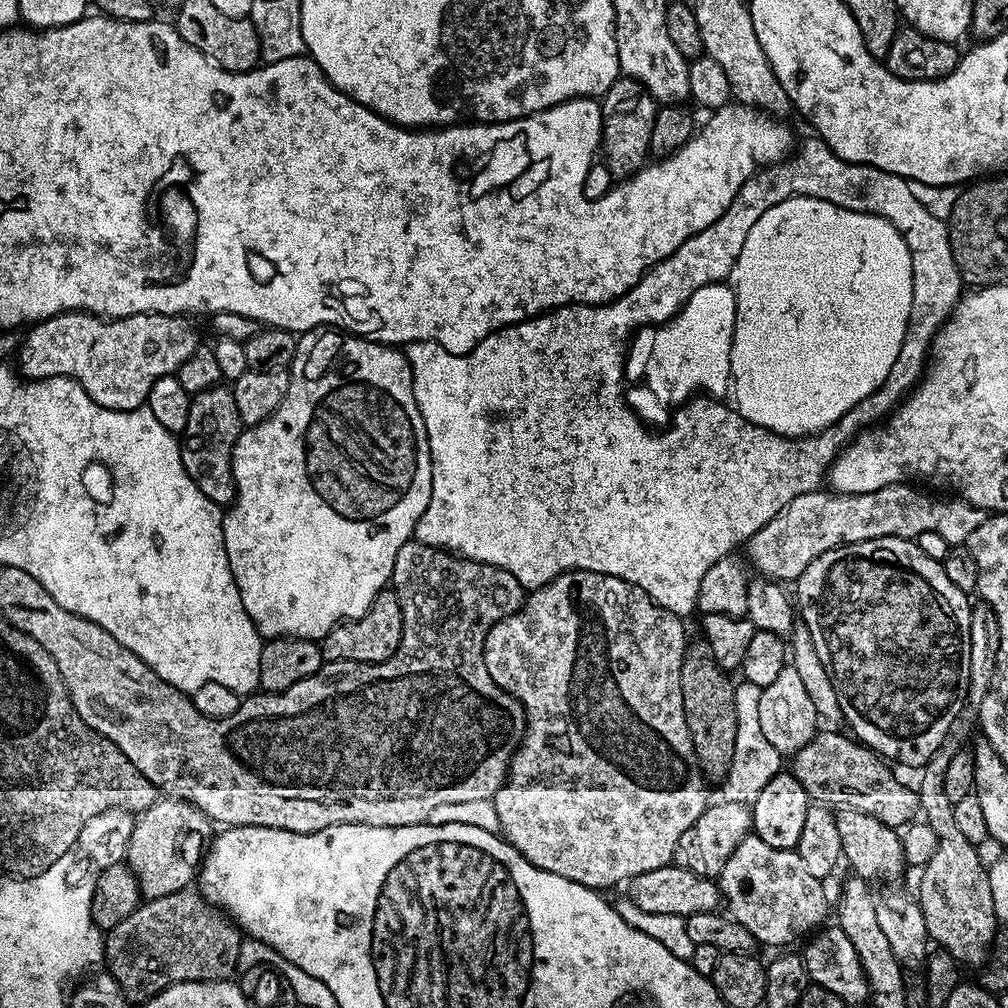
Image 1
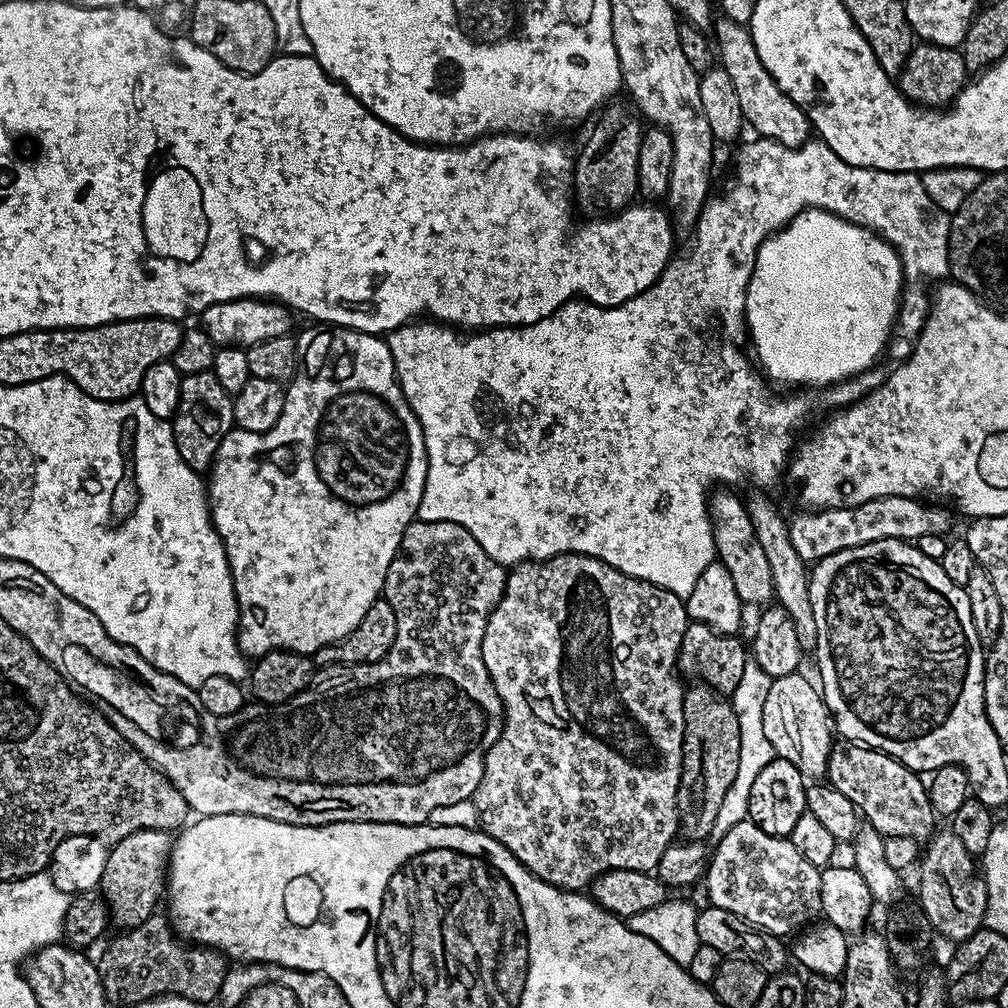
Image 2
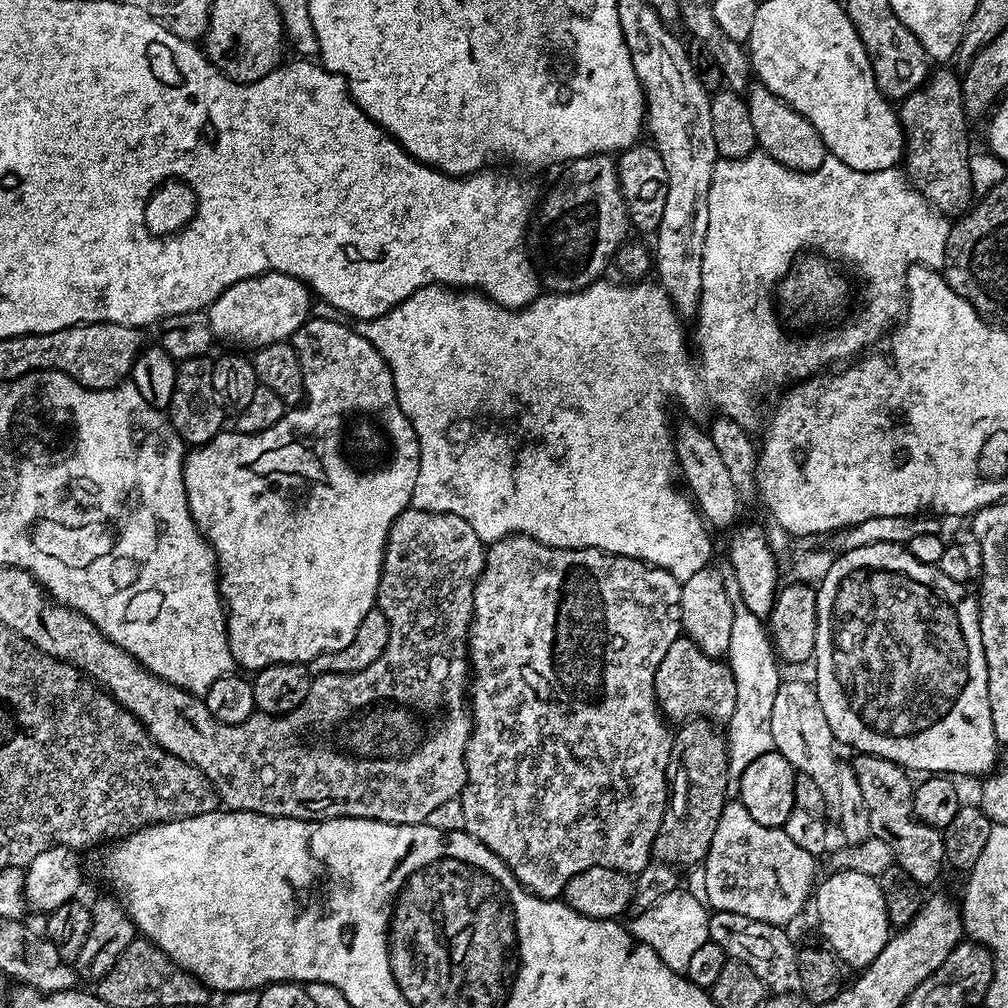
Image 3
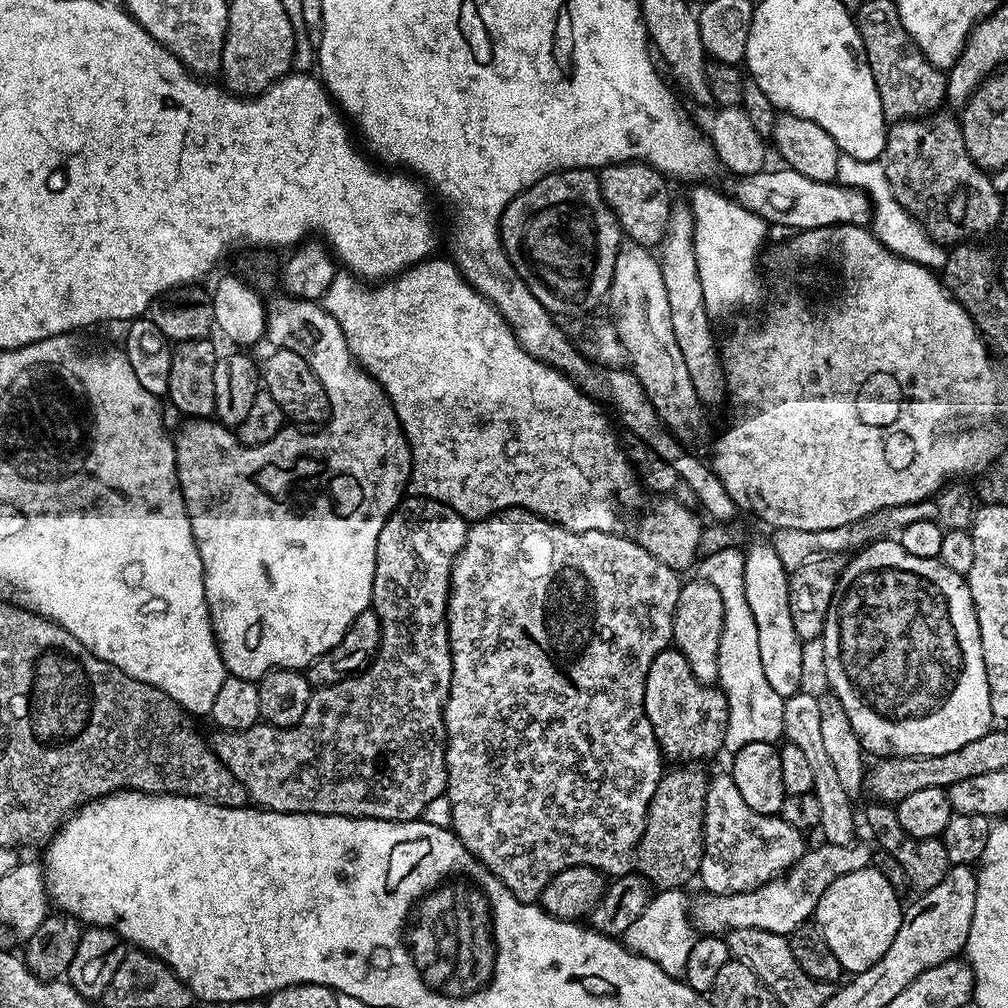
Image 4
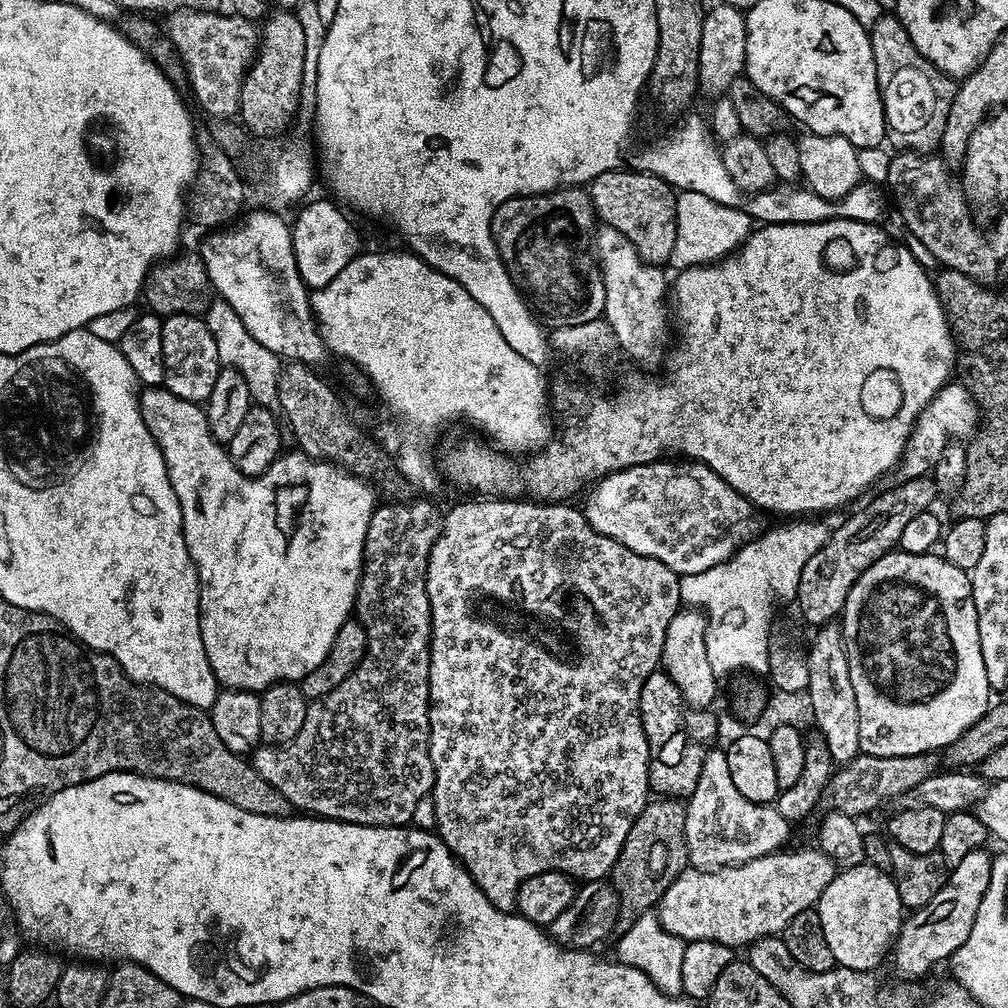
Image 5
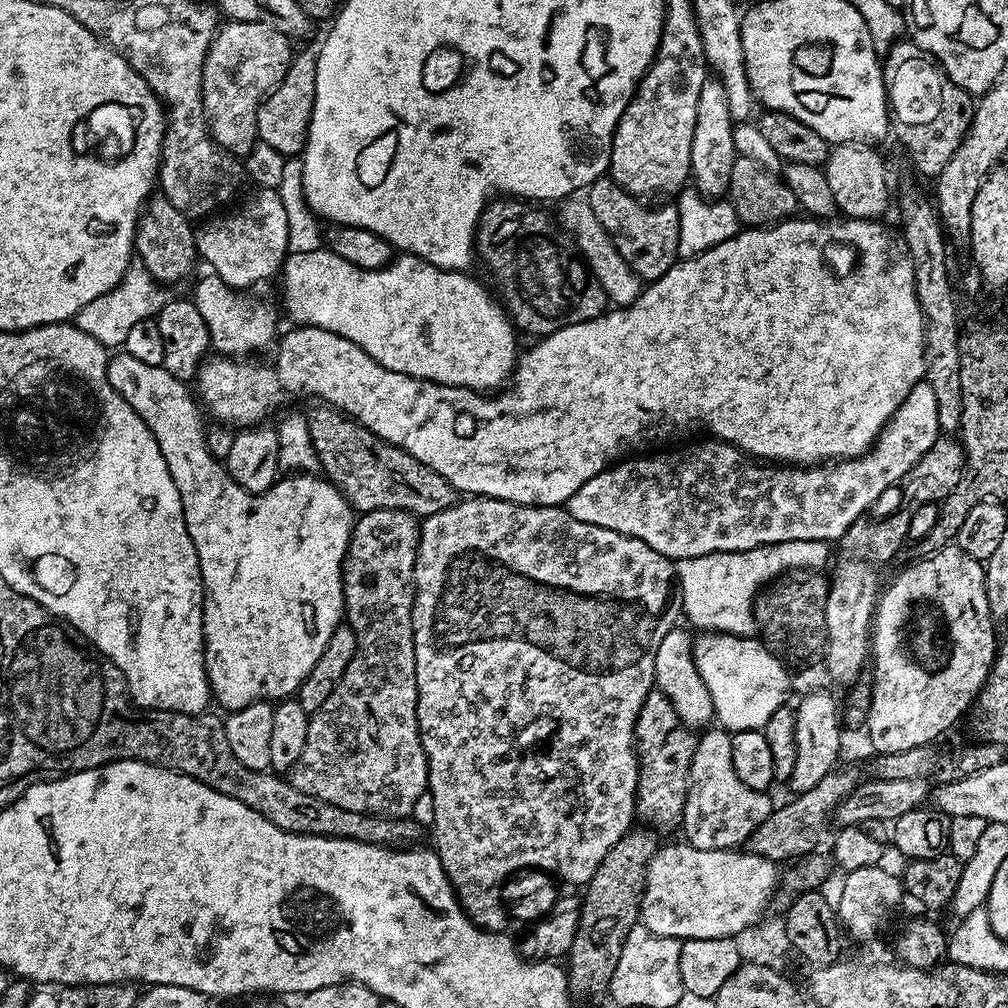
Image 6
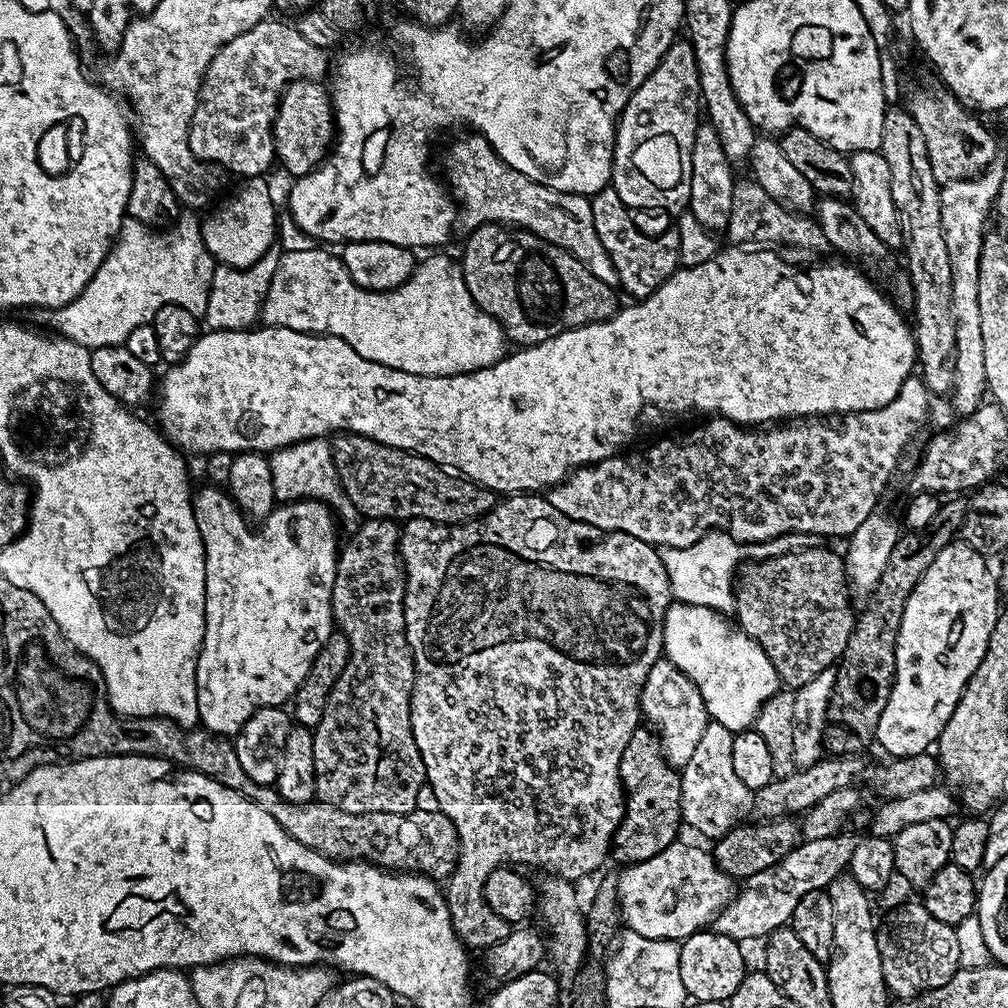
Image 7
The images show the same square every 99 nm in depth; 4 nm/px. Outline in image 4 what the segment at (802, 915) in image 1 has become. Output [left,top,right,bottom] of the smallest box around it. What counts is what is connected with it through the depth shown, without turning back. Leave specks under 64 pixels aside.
[698,771,806,894]

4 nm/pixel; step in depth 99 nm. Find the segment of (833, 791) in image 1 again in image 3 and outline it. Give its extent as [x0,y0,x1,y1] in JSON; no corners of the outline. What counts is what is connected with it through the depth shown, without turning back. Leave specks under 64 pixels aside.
[851,754,946,886]

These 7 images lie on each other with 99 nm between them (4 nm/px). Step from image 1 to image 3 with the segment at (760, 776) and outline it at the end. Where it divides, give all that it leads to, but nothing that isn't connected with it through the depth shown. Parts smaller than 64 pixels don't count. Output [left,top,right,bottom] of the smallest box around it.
[726,603,782,794]

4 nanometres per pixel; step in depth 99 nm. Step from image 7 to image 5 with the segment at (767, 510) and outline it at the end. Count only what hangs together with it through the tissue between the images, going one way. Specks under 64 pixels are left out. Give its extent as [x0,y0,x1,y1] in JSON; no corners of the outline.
[582,382,978,577]

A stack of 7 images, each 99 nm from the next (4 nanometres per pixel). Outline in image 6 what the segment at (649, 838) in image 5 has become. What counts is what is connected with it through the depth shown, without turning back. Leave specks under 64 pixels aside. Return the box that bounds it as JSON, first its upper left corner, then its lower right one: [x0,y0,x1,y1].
[566,827,658,997]

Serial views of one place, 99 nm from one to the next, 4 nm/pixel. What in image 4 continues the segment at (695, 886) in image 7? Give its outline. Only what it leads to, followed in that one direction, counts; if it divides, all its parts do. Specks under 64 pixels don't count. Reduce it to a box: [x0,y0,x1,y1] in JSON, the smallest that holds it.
[690,842,873,936]

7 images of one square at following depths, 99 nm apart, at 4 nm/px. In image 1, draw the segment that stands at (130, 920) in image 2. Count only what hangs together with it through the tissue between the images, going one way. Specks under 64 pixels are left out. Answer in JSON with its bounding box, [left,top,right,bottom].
[126,799,214,898]

